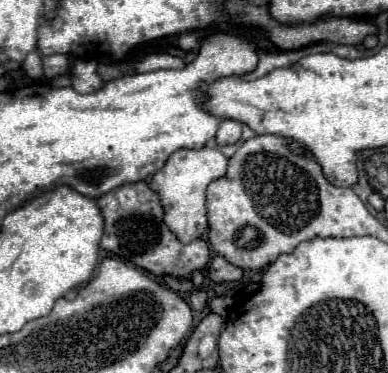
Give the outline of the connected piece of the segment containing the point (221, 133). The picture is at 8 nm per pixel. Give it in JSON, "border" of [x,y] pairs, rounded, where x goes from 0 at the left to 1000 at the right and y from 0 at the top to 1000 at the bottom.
{"border":[[[575,322],[564,349],[559,349],[559,386],[564,391],[580,391],[580,386],[606,386],[616,370],[621,370],[621,354],[626,354],[626,332],[611,327],[611,322]]]}

